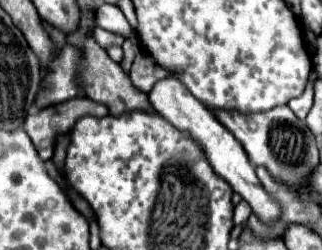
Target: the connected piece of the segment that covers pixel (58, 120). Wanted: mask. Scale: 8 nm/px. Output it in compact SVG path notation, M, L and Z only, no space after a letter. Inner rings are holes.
M75 97L55 107L43 109L37 115L27 115L23 131L31 137L39 157L43 161L49 161L53 157L57 137L61 133L67 133L79 117L83 115L105 117L107 113L109 113L107 105L91 101L87 97Z

